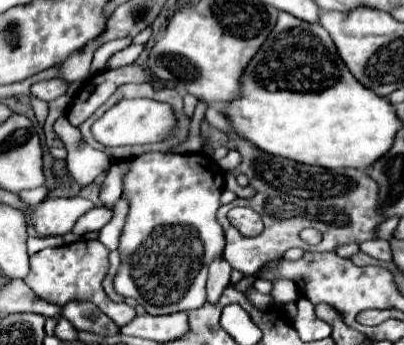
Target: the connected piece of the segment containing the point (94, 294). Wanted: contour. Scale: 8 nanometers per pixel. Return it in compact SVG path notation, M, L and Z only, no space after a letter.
M80 239L70 245L54 247L54 249L42 249L36 255L30 257L30 273L26 275L26 285L44 301L63 306L68 301L92 301L98 305L118 327L126 325L130 319L134 319L136 311L134 307L126 303L114 303L102 287L102 281L108 273L108 249L98 241Z

